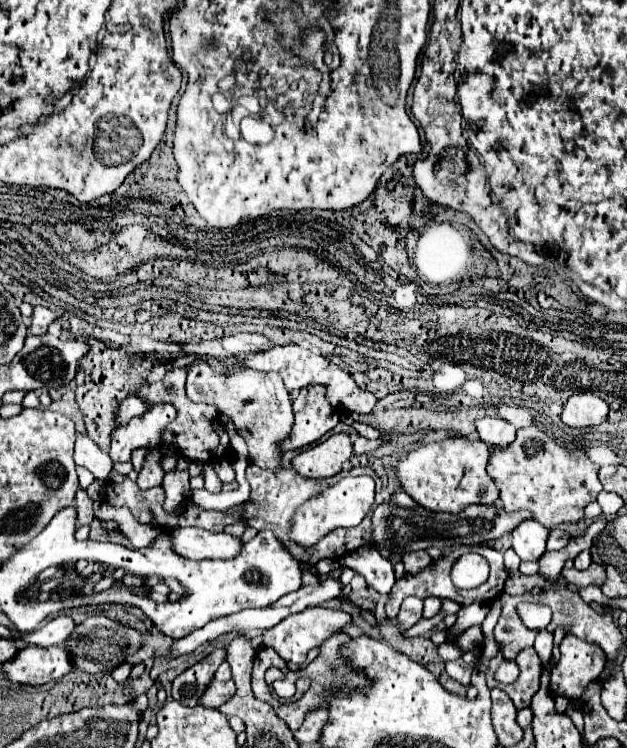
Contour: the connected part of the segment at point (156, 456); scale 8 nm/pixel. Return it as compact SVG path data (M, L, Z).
M150 450L150 454L146 456L146 462L144 462L144 468L142 472L138 474L138 480L136 484L140 488L154 488L154 486L162 486L162 476L164 476L164 470L160 468L160 450Z

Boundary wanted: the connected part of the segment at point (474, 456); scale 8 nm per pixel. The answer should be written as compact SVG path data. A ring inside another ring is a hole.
M448 438L440 444L422 444L396 464L402 488L424 508L434 512L462 512L470 504L492 504L498 488L486 474L490 446L484 442L466 442L464 438Z

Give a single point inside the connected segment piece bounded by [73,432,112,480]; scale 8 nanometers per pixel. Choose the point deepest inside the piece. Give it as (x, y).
(86, 452)

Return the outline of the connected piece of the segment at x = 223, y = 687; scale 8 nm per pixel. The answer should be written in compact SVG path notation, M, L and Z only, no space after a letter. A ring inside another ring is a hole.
M212 680L204 694L200 696L200 704L206 706L206 708L218 708L220 704L224 704L226 700L230 700L236 692L236 686L234 686L234 680L228 680L228 682L220 682L220 680Z

